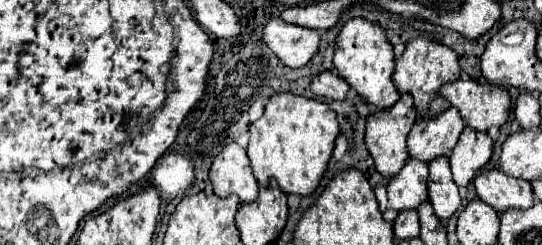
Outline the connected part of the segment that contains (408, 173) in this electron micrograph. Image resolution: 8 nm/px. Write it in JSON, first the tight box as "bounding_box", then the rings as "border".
{"bounding_box":[387,158,429,212],"border":[[[409,158],[407,164],[395,174],[387,184],[389,208],[401,212],[409,208],[417,208],[427,200],[427,178],[429,164],[417,158]]]}

